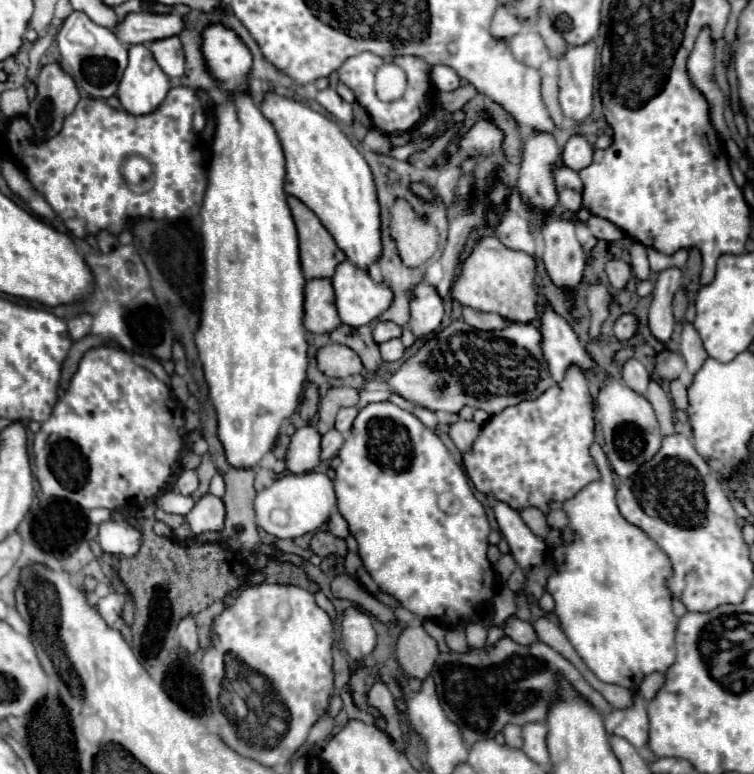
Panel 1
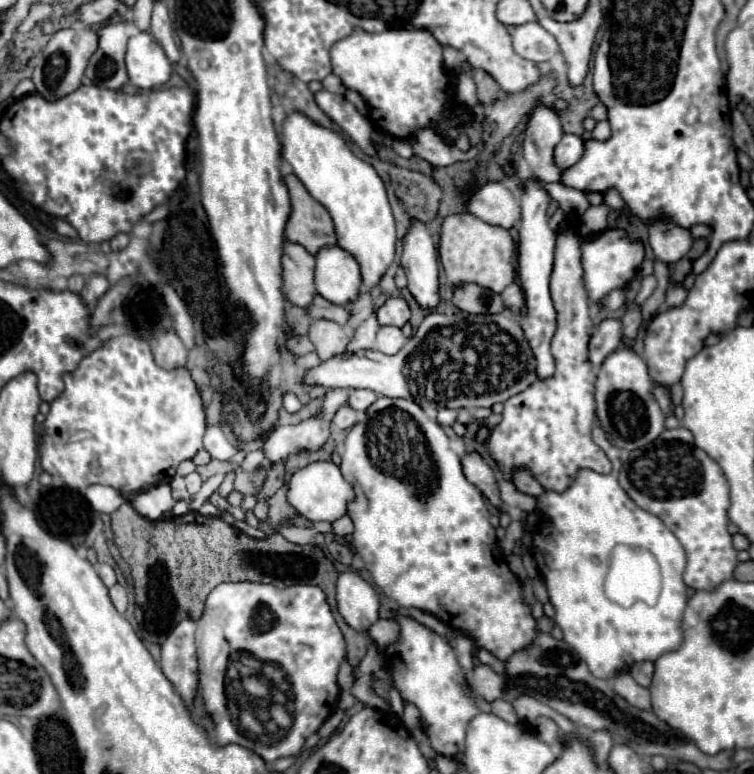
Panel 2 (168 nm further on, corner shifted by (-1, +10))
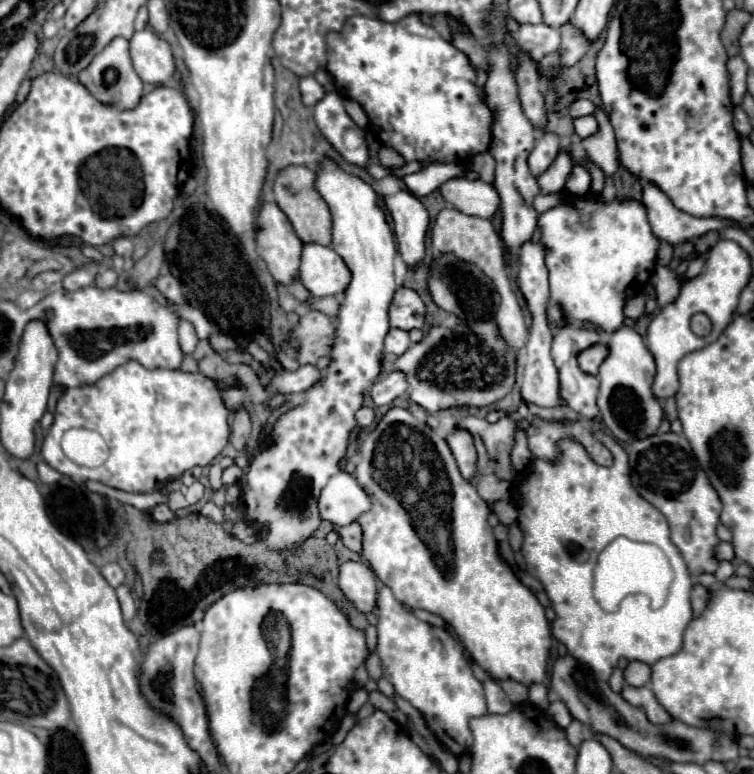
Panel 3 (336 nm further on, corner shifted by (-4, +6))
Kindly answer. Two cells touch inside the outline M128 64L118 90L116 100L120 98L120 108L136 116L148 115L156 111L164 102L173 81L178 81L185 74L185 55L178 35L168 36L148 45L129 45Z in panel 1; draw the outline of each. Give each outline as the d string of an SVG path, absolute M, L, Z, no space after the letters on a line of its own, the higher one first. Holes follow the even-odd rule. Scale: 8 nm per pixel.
M178 35L154 40L147 47L152 51L158 66L173 81L178 81L185 74L185 55Z
M134 44L128 47L128 64L122 79L120 79L120 84L118 84L116 100L120 98L120 102L122 102L119 104L120 108L128 111L129 114L148 115L148 113L156 111L156 108L159 108L160 104L164 102L173 85L173 80L169 79L162 68L158 66L147 45Z

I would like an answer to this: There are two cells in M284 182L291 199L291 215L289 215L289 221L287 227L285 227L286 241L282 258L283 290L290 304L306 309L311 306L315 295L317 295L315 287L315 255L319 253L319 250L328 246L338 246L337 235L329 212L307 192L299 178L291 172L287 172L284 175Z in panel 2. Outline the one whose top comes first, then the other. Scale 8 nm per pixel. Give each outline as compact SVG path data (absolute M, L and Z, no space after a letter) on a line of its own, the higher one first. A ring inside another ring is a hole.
M291 172L285 173L284 182L291 199L291 215L285 227L286 241L303 246L314 257L321 249L338 246L334 222L326 208Z
M285 241L282 265L283 290L287 301L299 308L309 308L317 295L315 257L303 246Z

